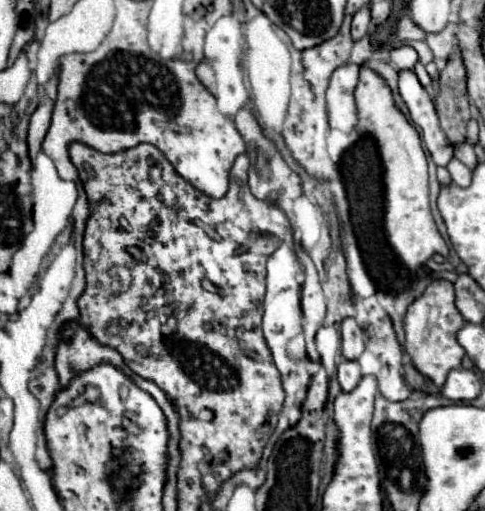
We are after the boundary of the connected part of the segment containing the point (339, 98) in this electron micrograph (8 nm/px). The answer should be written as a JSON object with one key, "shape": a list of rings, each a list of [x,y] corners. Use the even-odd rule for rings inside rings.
{"shape":[[[343,64],[339,66],[327,88],[327,112],[331,128],[339,128],[343,132],[353,132],[357,124],[357,110],[353,102],[353,90],[359,80],[359,66],[357,64]]]}

